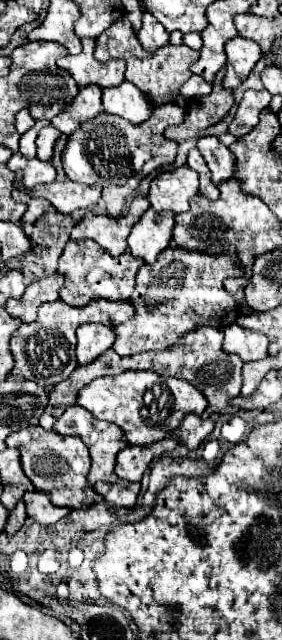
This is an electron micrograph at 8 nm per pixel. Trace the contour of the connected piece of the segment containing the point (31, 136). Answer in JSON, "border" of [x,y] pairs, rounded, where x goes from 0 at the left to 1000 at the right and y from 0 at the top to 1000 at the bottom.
{"border":[[[131,188],[113,202],[78,211],[78,217],[71,217],[71,239],[78,239],[85,245],[99,245],[99,248],[128,245],[128,214],[135,214],[142,202],[156,197],[170,197],[167,188]]]}

